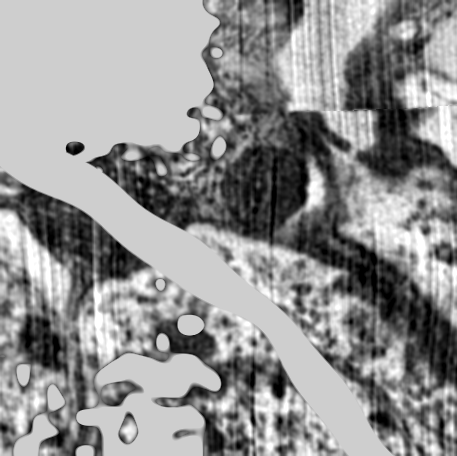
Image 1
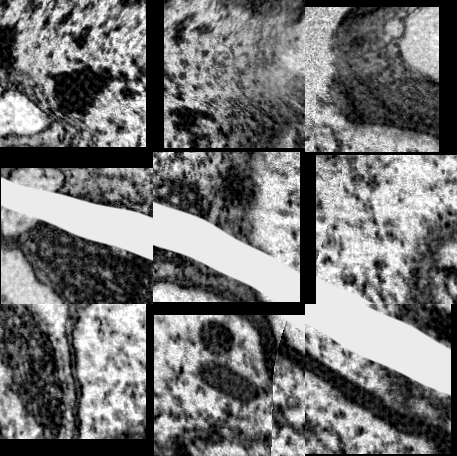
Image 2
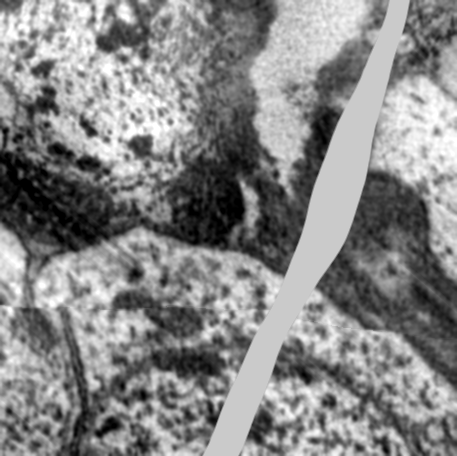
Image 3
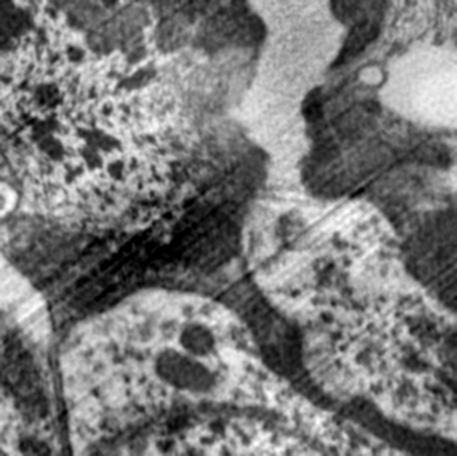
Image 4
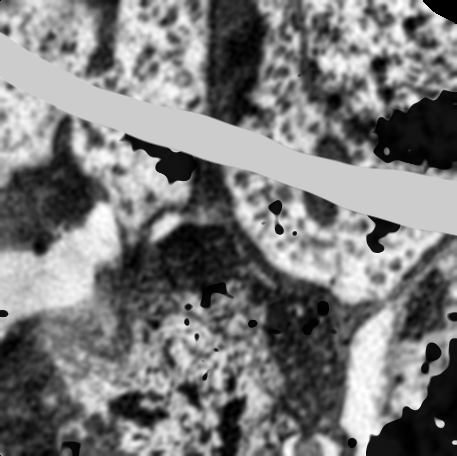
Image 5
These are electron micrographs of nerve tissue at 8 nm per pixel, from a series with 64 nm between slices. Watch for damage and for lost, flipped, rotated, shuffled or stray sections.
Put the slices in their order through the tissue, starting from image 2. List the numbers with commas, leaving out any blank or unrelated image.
2, 4, 5, 1, 3

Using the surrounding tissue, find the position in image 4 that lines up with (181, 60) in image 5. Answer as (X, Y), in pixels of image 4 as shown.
(353, 326)

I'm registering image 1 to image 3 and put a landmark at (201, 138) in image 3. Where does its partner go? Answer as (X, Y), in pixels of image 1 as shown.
(263, 123)

